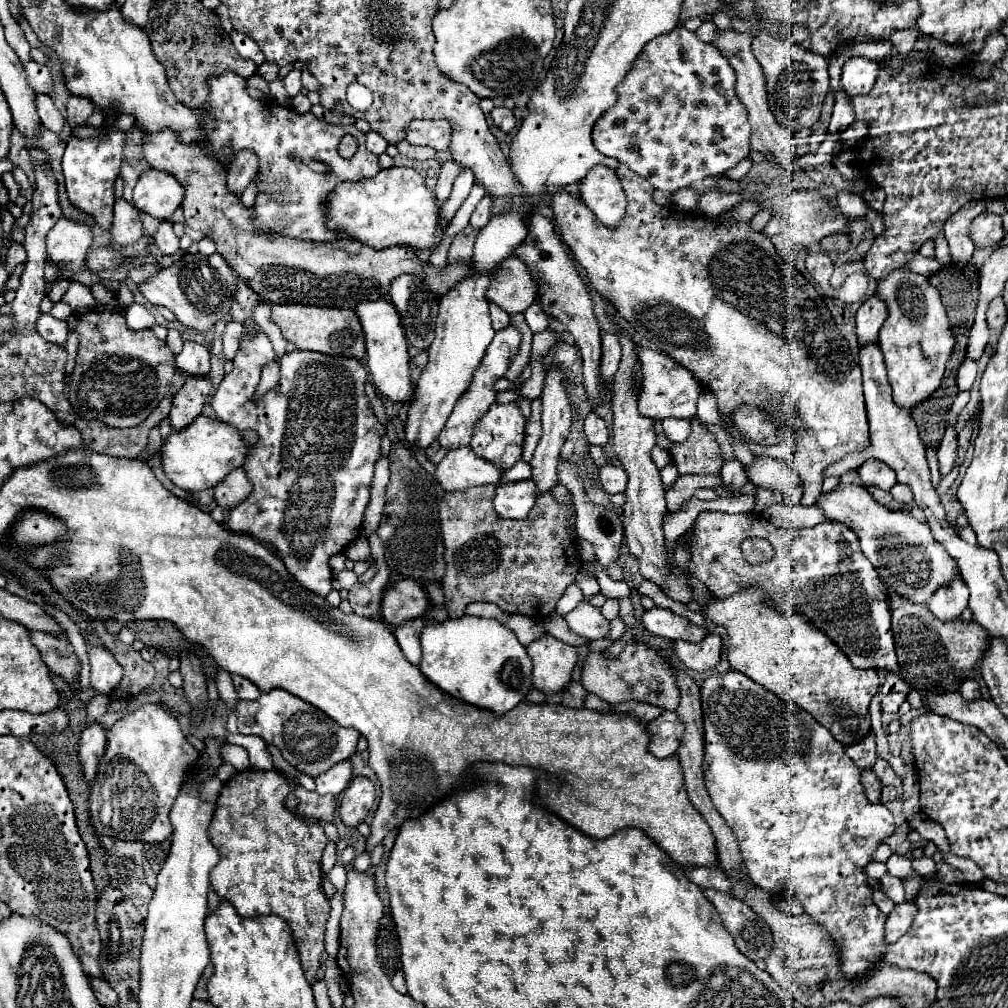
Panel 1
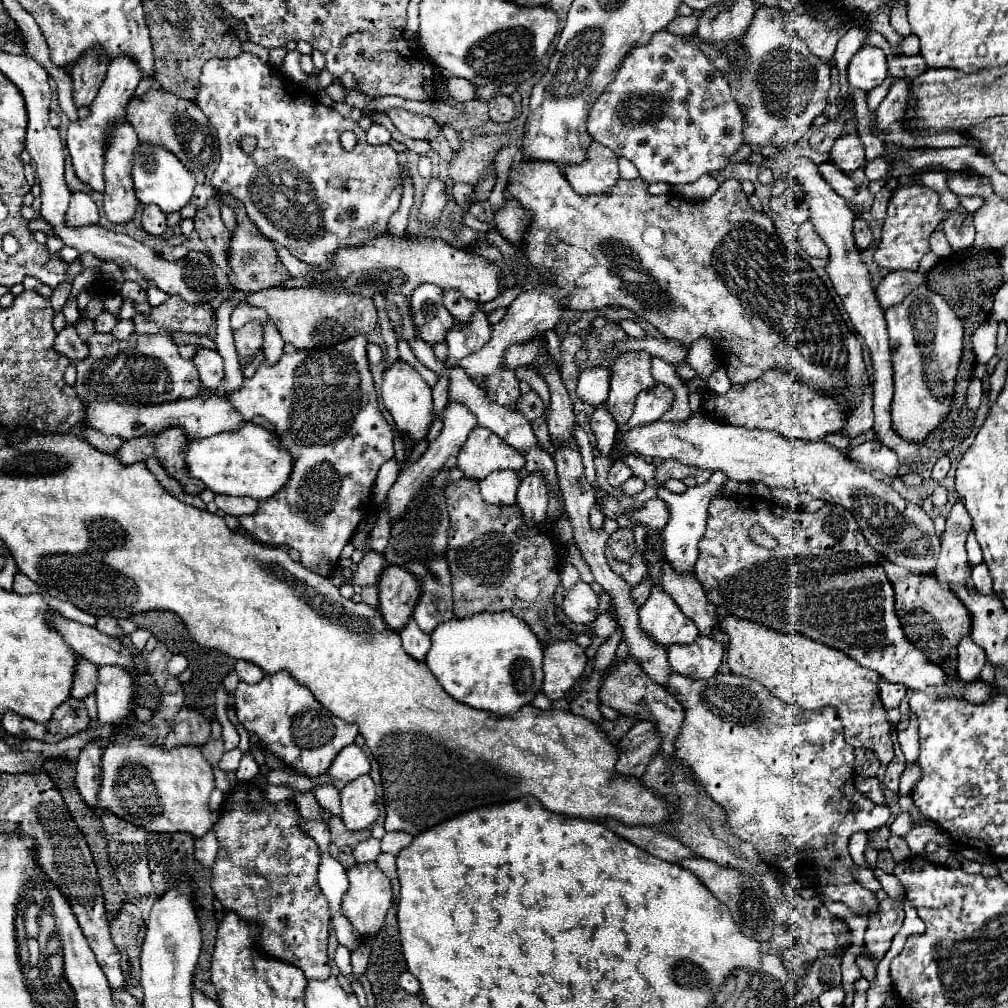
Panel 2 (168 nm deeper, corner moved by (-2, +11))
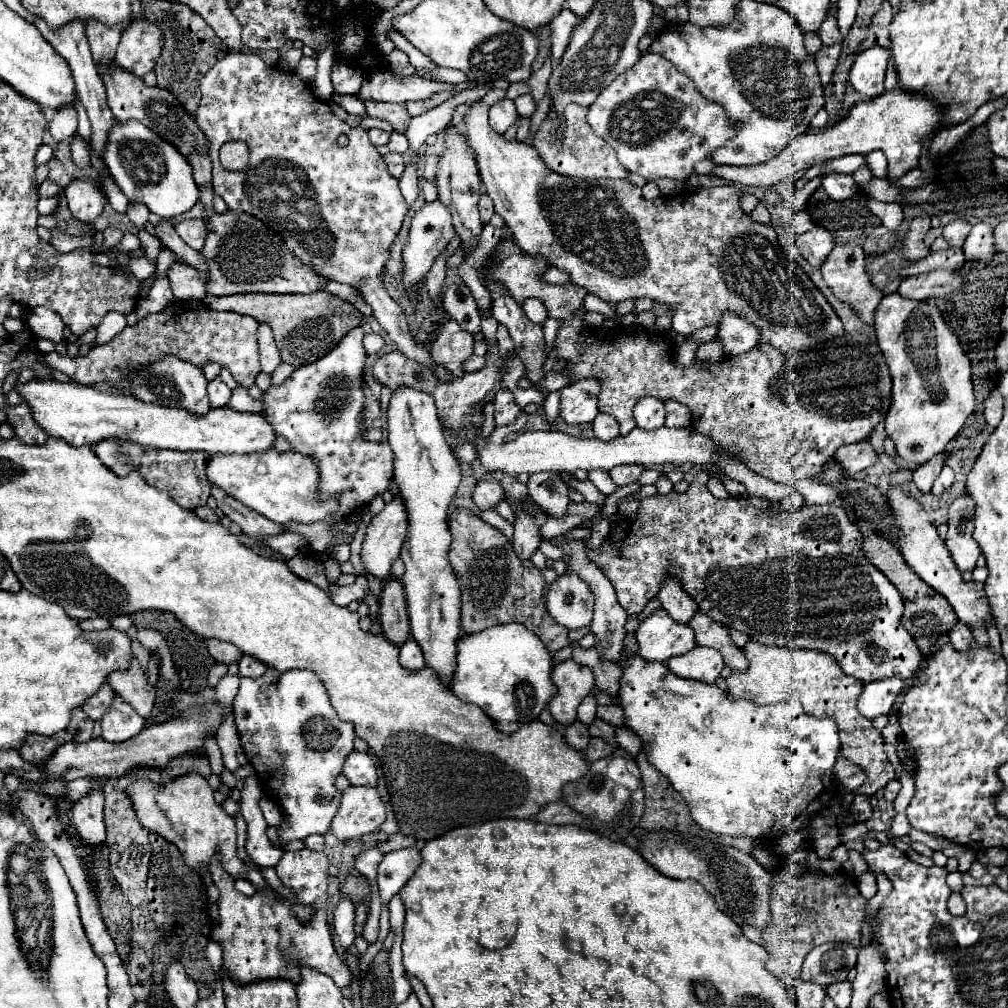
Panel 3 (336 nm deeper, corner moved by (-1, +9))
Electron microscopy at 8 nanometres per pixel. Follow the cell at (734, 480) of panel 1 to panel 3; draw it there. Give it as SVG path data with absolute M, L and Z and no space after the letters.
M666 578L666 582L662 582L658 600L662 608L666 608L670 618L680 624L688 624L698 610L696 602L682 590L682 586L674 578Z

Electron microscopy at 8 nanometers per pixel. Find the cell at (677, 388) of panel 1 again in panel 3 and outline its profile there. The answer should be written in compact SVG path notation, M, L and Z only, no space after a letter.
M642 398L634 406L634 418L638 428L642 430L656 430L664 424L664 402L658 398Z

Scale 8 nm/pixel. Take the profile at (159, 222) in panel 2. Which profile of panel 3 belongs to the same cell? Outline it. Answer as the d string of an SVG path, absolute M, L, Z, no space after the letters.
M130 202L130 206L128 206L128 218L134 222L134 226L138 226L138 228L142 228L146 222L148 222L148 214L150 214L150 210L144 206L144 204L138 204L138 202Z

